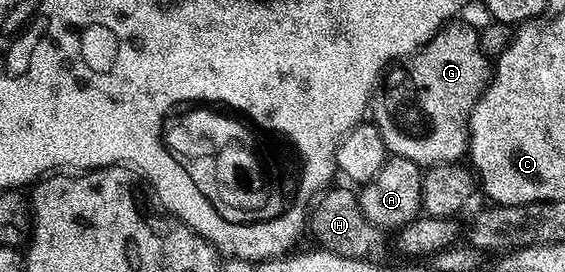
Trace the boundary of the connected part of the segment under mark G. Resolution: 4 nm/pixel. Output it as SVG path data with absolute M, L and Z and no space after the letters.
M458 21L445 23L441 30L435 32L432 40L409 55L405 63L406 78L414 89L414 106L418 110L402 110L402 70L398 64L391 65L383 73L368 99L368 110L374 127L380 132L387 151L395 158L407 158L423 168L457 163L461 159L458 157L467 153L470 144L470 113L492 77L492 62L480 48L478 30L466 22Z

